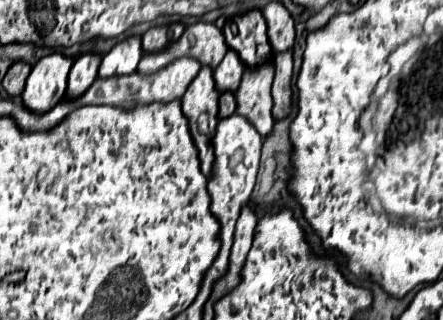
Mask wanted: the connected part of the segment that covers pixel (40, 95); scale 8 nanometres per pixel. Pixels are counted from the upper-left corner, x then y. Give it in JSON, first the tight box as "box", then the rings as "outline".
{"box":[21,54,73,114],"outline":[[[51,54],[43,60],[39,60],[29,78],[27,86],[21,94],[23,106],[35,110],[35,114],[43,114],[43,110],[51,110],[59,98],[65,96],[67,88],[67,74],[71,70],[73,60],[65,58],[61,54]]]}

